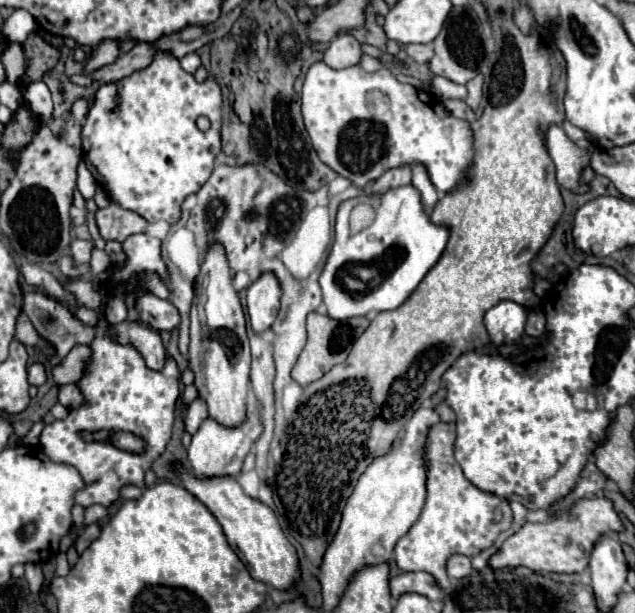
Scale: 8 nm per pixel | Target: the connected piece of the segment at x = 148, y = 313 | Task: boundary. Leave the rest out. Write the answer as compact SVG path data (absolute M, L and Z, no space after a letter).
M142 294L138 298L140 320L154 330L174 330L180 326L180 312L170 300L160 300L154 294Z

